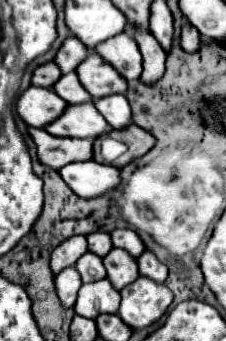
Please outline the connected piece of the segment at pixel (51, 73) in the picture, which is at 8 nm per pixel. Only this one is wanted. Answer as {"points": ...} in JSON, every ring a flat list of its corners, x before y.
{"points":[[47,62,47,64,41,64,33,70,31,84,41,86,41,88,53,88,57,78,61,78,61,70,57,68,55,62]]}

